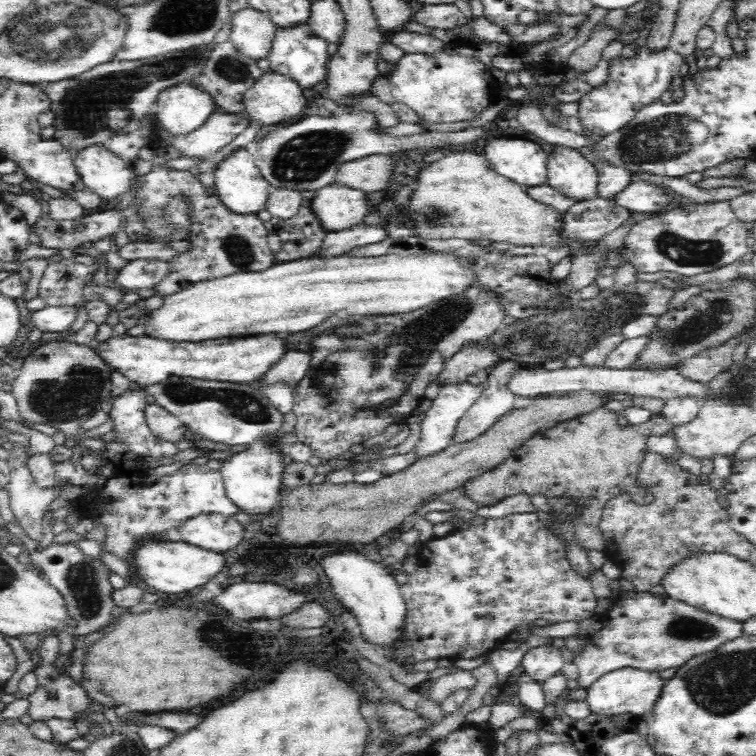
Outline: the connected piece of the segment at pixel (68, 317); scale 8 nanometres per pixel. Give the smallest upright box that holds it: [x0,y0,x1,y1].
[31,306,78,332]

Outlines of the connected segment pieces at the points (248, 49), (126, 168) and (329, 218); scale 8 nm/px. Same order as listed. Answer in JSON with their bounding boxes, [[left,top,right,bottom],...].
[[230,9,278,60],[74,147,136,202],[311,180,371,231]]

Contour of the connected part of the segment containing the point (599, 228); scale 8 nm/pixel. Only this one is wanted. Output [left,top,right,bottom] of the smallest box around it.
[565,196,634,241]

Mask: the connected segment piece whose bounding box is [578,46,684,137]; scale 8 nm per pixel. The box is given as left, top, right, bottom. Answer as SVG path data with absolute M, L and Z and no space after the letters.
M643 46L633 57L628 57L627 59L624 57L615 58L609 66L607 81L600 87L593 88L579 100L580 109L578 115L583 125L601 137L608 137L609 134L622 130L637 115L638 111L648 104L658 101L662 94L669 90L671 80L679 73L680 65L683 61L683 58L679 54L672 52L669 48L658 54L654 54L643 50Z

